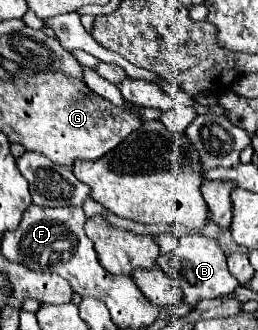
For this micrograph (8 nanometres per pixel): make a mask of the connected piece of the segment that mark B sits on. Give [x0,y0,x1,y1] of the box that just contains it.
[156,234,238,308]

